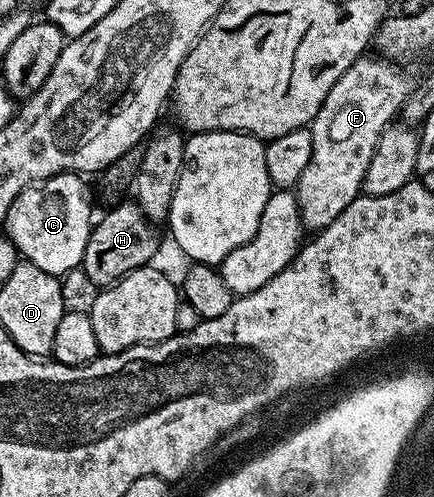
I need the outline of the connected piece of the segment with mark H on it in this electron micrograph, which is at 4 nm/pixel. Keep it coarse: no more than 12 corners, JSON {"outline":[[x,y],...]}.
{"outline":[[136,202],[94,222],[80,270],[104,289],[146,266],[154,224]]}

